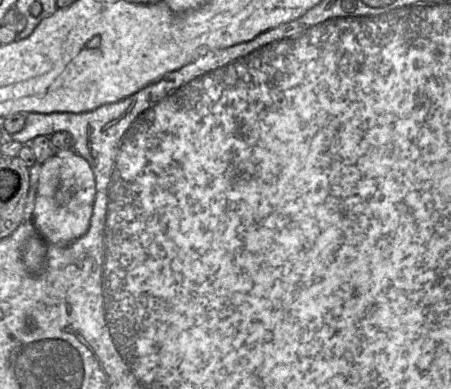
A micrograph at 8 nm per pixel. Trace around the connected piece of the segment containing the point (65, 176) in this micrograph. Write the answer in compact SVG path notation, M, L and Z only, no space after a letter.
M76 152L55 154L41 165L33 221L36 232L51 246L66 246L88 230L95 201L95 177L89 163Z

